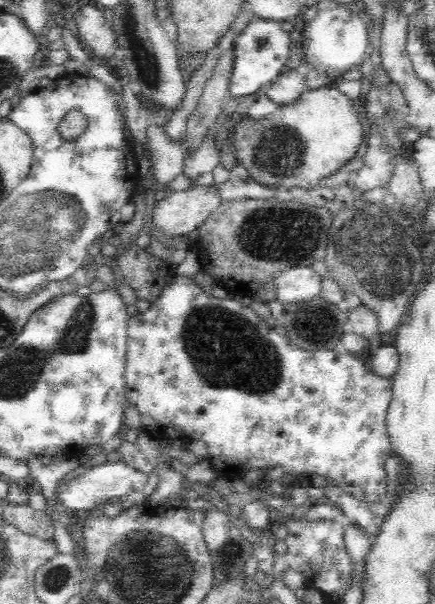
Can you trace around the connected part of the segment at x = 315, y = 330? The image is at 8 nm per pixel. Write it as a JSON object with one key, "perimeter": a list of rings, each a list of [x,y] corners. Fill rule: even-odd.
{"perimeter":[[[319,296],[297,303],[281,303],[275,300],[267,303],[267,306],[277,324],[286,328],[286,336],[296,347],[309,350],[317,350],[317,348],[336,350],[339,348],[349,313],[339,310],[337,304]],[[307,332],[311,332],[311,334],[307,334]]]}

